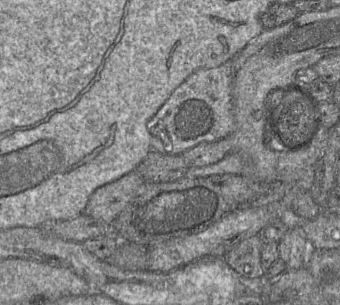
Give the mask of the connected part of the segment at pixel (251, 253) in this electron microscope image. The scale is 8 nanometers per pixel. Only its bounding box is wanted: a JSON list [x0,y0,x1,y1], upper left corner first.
[223,236,265,278]

